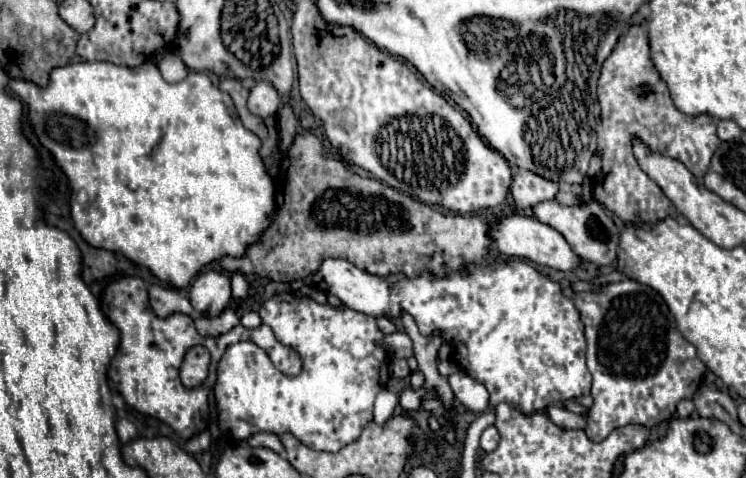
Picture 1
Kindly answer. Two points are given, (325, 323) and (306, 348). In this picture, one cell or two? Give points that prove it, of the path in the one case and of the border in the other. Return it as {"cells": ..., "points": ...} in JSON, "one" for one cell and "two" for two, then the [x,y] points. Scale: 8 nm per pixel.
{"cells":"one","points":[[320,327]]}

